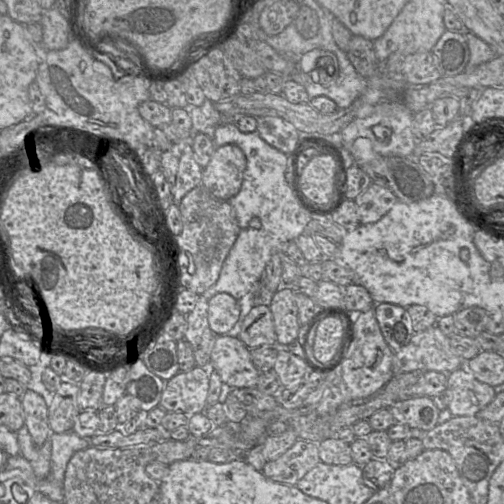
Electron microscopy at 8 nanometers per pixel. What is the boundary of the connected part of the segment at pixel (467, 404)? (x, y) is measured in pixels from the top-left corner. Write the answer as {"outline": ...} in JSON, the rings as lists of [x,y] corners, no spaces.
{"outline":[[[464,366],[448,373],[446,391],[450,398],[447,410],[453,417],[475,416],[480,410],[485,408],[497,394],[494,387],[477,380]]]}

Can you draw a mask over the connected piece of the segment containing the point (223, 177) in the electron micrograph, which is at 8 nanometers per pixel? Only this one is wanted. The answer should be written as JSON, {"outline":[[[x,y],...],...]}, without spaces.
{"outline":[[[225,144],[215,150],[203,168],[201,185],[216,198],[230,200],[241,188],[245,169],[244,152],[237,145]]]}

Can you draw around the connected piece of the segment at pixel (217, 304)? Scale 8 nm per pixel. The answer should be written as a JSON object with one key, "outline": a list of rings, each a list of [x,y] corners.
{"outline":[[[218,293],[208,300],[208,324],[217,336],[234,331],[244,313],[244,301],[239,301],[228,293]]]}

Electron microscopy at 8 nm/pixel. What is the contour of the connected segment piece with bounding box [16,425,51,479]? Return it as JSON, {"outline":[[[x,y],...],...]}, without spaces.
{"outline":[[[24,425],[16,431],[20,453],[31,463],[35,475],[45,479],[51,469],[51,440],[36,444]]]}

